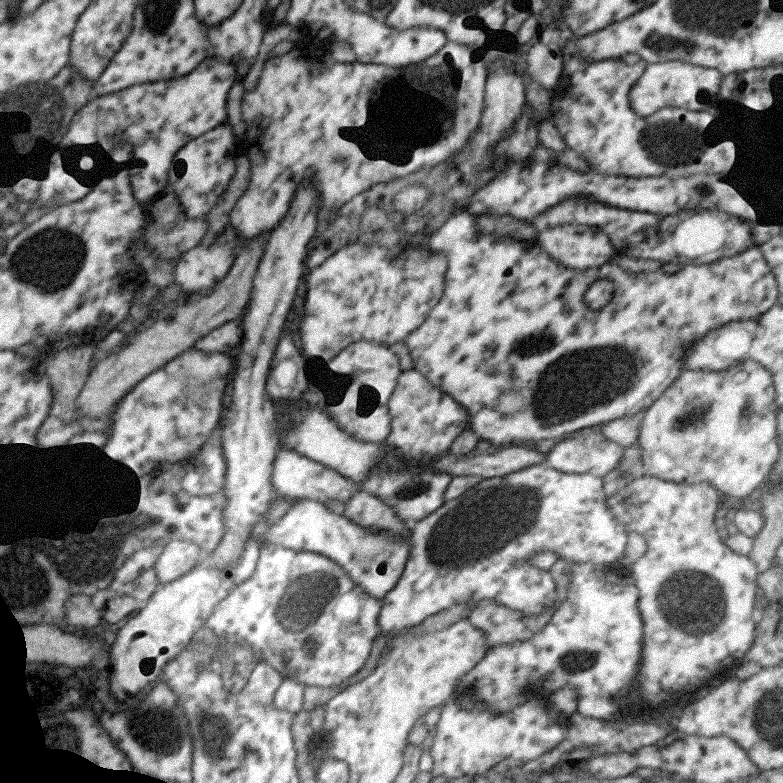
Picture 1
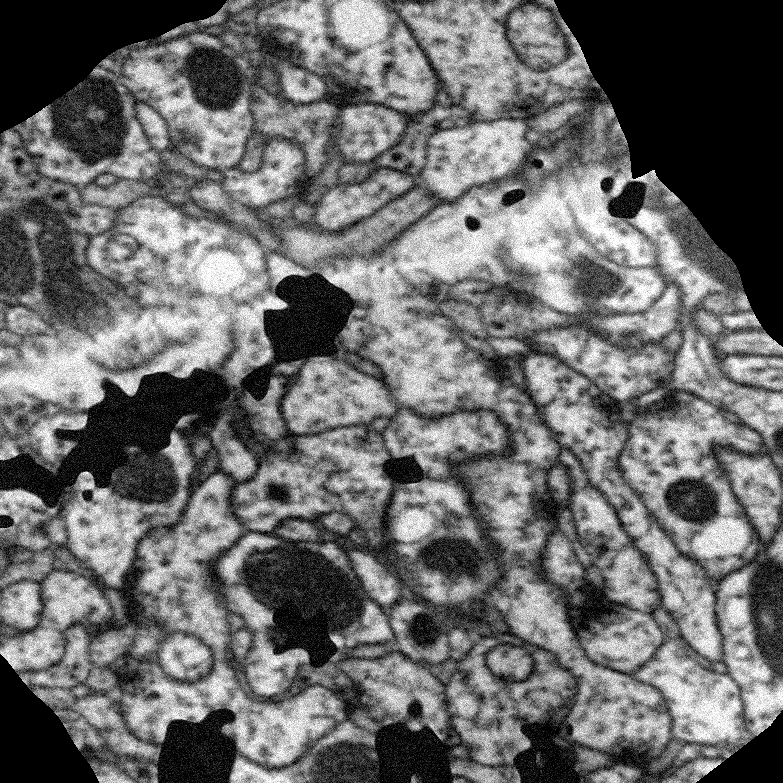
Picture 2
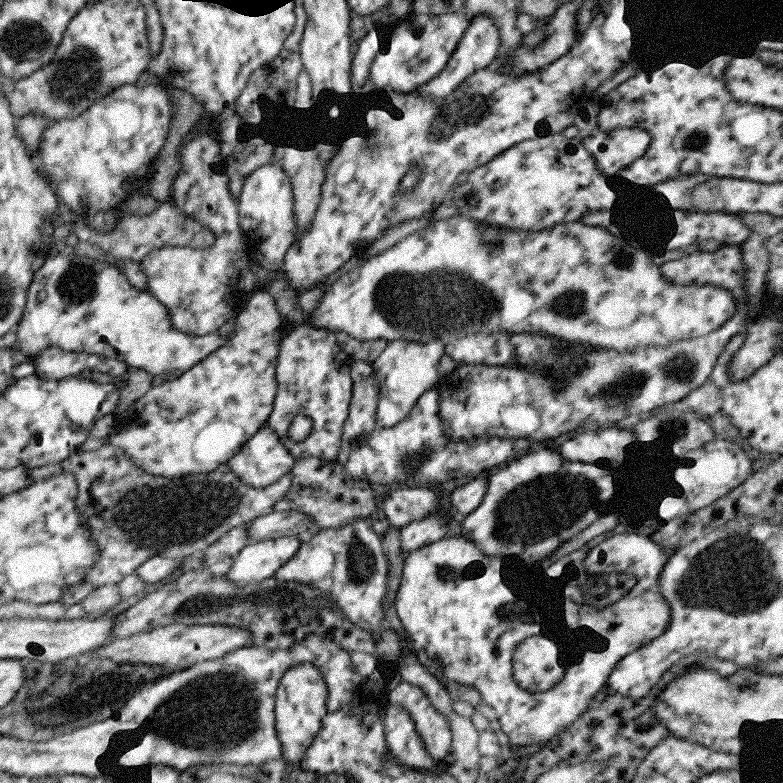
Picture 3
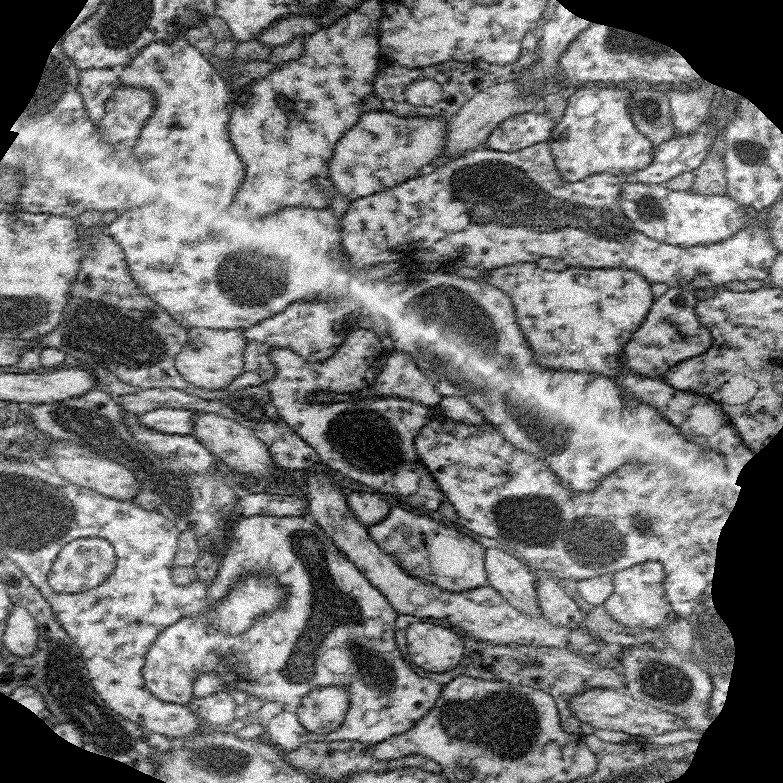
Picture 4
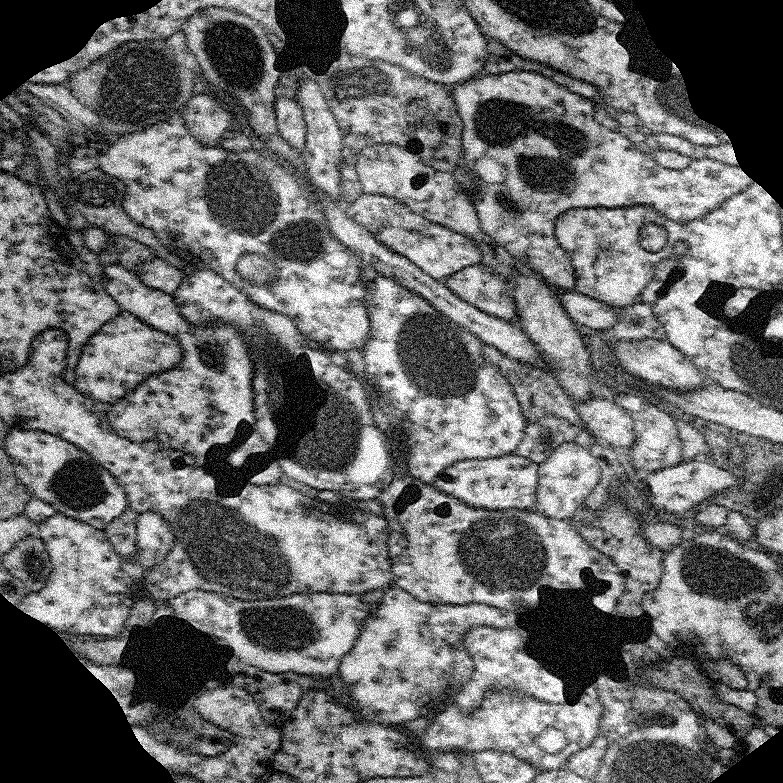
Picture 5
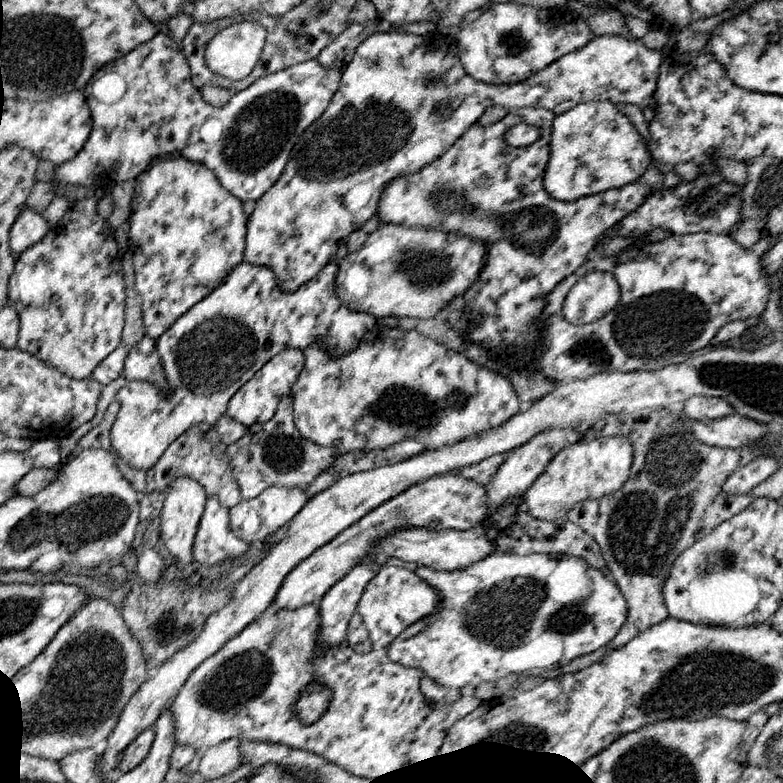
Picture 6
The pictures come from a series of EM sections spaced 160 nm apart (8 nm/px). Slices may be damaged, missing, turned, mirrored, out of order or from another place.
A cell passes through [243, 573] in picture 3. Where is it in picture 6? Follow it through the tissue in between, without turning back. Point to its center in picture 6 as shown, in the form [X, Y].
[258, 519]

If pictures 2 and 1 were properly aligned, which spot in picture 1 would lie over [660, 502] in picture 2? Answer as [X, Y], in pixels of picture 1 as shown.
[653, 173]

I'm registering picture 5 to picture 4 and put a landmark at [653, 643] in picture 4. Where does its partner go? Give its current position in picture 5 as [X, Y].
[223, 74]

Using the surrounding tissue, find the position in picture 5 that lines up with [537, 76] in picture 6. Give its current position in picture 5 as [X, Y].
[94, 445]

